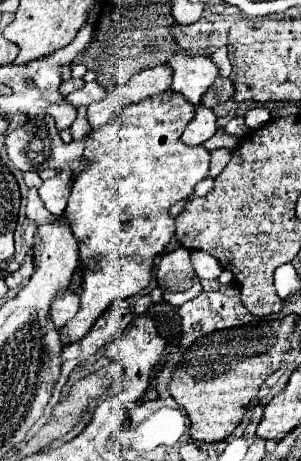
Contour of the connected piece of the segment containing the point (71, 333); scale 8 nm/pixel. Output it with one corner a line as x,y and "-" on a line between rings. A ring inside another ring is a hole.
165,91
137,105
129,105
121,117
113,117
109,123
95,129
95,133
87,139
83,157
89,165
75,177
65,209
69,227
79,243
79,261
83,269
81,309
77,317
61,329
63,343
83,339
109,305
133,297
149,285
155,265
153,261
165,251
173,237
173,219
169,215
171,205
193,195
195,185
209,177
211,153
203,145
189,147
181,141
181,135
193,117
195,107
183,95
175,91
-
151,165
163,165
163,175

